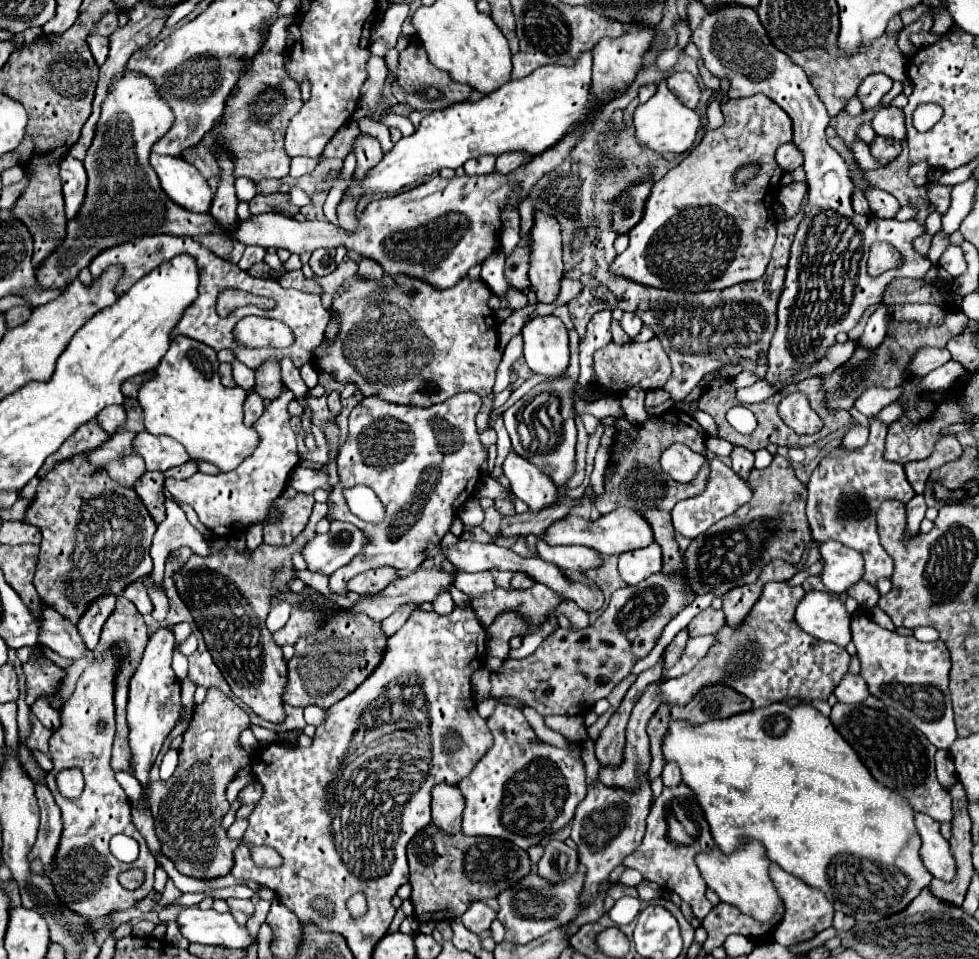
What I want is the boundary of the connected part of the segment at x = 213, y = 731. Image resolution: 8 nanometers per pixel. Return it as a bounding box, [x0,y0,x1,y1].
[145,687,251,879]

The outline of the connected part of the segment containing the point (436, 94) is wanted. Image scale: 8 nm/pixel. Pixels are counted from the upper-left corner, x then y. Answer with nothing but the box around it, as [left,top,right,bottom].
[399,41,473,109]

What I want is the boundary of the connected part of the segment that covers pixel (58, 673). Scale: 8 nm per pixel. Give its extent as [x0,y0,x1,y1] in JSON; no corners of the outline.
[23,643,65,709]

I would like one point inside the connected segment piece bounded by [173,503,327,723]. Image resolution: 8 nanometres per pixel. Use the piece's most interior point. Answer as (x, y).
(229, 595)

